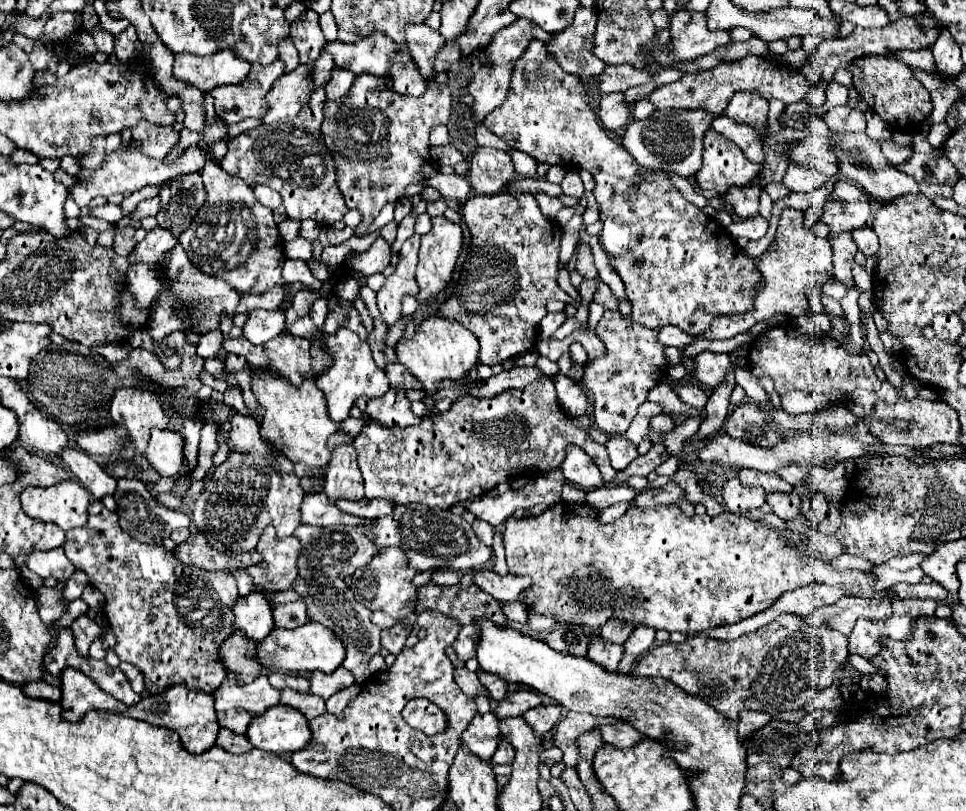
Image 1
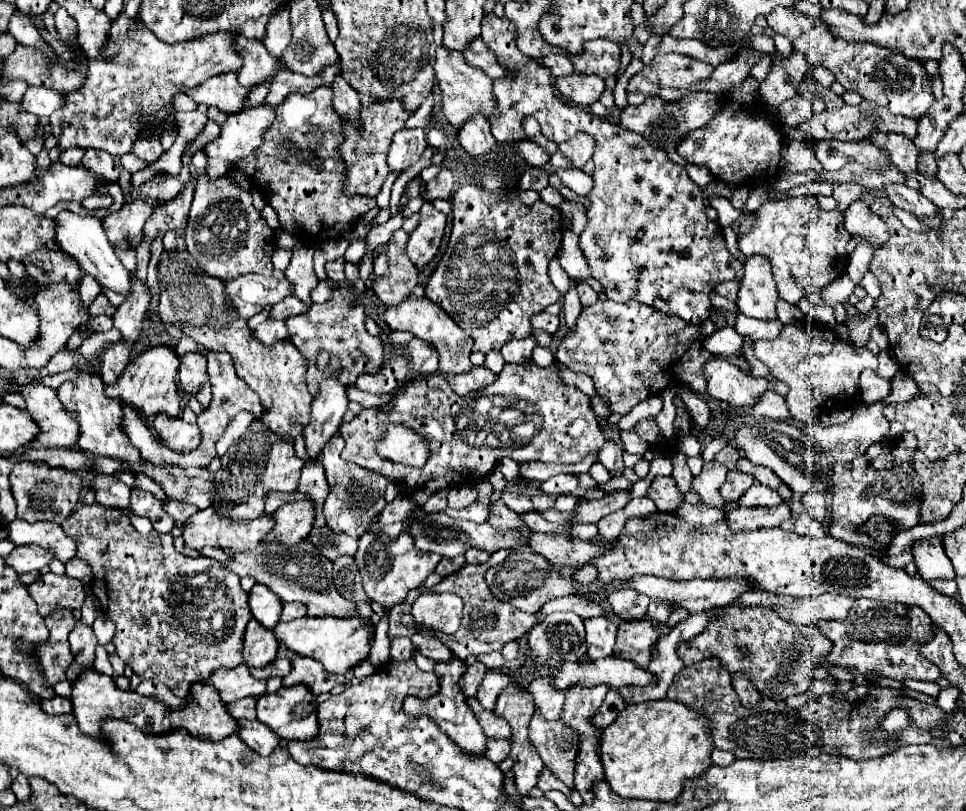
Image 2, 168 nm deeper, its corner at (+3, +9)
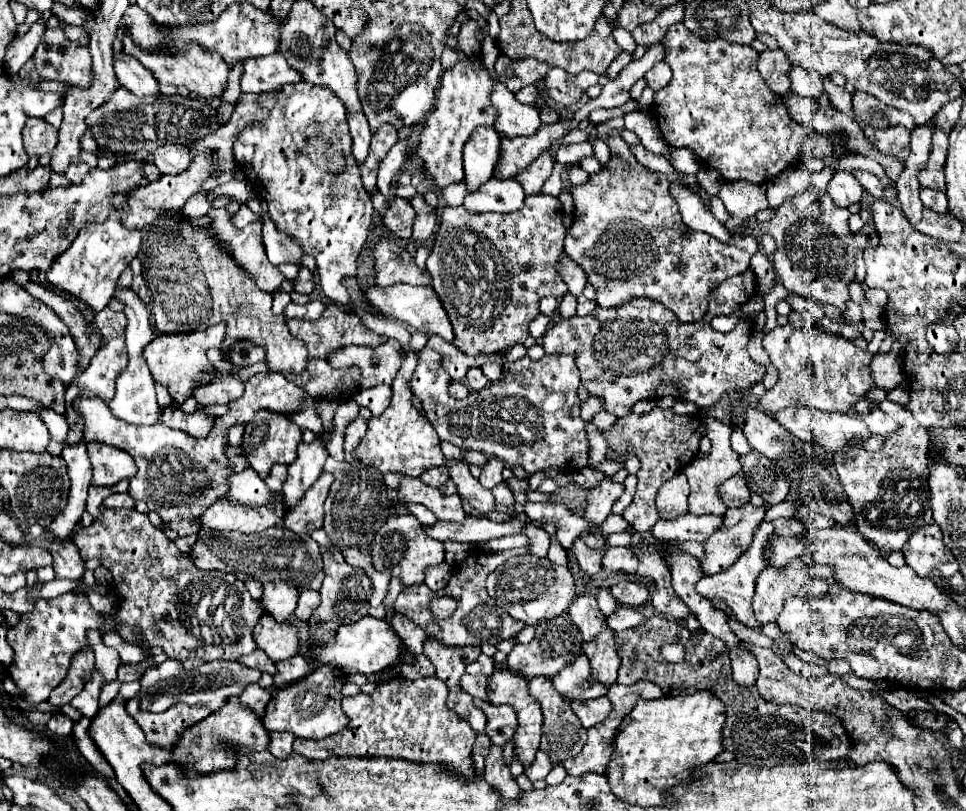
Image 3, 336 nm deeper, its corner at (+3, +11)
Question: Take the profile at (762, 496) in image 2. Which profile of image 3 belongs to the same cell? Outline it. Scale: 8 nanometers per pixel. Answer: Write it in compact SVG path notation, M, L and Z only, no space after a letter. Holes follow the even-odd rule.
M745 504L741 508L729 508L725 522L717 528L711 538L703 544L705 556L699 560L701 574L713 576L725 572L751 544L755 530L761 526L765 508Z

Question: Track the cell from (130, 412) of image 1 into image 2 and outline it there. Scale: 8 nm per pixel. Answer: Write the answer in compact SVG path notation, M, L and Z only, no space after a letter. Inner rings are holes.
M157 346L151 350L145 350L141 356L137 356L121 374L121 378L115 384L105 386L107 398L117 398L127 406L133 406L141 418L149 418L151 414L169 414L179 416L181 414L181 396L177 392L177 368L179 368L179 356L173 352L173 348Z

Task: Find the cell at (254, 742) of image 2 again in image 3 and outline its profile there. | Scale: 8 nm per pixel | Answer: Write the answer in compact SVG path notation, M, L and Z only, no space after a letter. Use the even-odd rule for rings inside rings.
M271 732L271 744L269 744L269 752L275 758L285 758L289 754L293 754L293 742L295 736L289 732Z

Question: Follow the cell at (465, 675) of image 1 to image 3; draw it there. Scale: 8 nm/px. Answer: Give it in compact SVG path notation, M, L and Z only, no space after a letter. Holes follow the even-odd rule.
M395 612L389 620L389 624L393 626L393 630L401 636L401 640L405 642L405 646L413 652L413 654L421 654L423 652L423 642L425 642L425 632L421 628L417 628L407 616L401 616L399 612Z

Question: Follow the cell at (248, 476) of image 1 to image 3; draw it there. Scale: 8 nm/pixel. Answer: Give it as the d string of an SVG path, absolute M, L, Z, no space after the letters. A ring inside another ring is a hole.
M261 410L261 412L257 412L257 416L253 416L253 420L249 424L245 424L243 440L247 440L249 466L261 478L265 478L273 464L291 464L295 460L297 444L301 442L301 428L295 422L291 422L285 414Z

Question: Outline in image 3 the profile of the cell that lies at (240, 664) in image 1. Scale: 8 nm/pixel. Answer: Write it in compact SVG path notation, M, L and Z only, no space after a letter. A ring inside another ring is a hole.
M269 614L261 616L253 634L255 634L257 646L273 662L287 660L287 658L295 656L299 650L299 630L293 624L273 620L273 616L269 616Z

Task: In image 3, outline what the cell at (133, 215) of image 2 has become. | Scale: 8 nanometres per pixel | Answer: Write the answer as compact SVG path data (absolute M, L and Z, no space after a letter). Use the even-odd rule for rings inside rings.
M113 212L113 216L107 216L103 222L87 224L85 228L81 228L77 240L53 262L47 280L51 286L73 294L89 308L99 312L113 298L117 278L137 256L139 246L141 246L141 232L125 230L125 226L121 224L121 212Z

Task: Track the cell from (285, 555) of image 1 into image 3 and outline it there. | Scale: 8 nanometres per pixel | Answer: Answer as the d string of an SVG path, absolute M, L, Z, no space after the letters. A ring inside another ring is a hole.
M321 472L317 482L307 490L301 502L285 514L285 528L297 534L311 534L313 530L323 526L323 504L329 494L329 486L333 484L333 476L329 472Z

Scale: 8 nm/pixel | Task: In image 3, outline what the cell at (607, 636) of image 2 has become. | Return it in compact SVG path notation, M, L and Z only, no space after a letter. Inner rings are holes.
M583 594L569 606L569 618L581 630L583 640L593 640L601 630L605 630L605 622L597 608L593 594Z

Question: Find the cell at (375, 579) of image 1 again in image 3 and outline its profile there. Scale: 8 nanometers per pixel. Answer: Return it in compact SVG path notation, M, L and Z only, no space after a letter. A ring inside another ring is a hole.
M403 514L403 516L391 516L377 530L371 546L371 556L377 570L389 570L393 576L399 576L407 588L411 584L423 582L423 570L427 566L437 566L445 560L445 548L443 542L425 534L421 522L413 514Z

